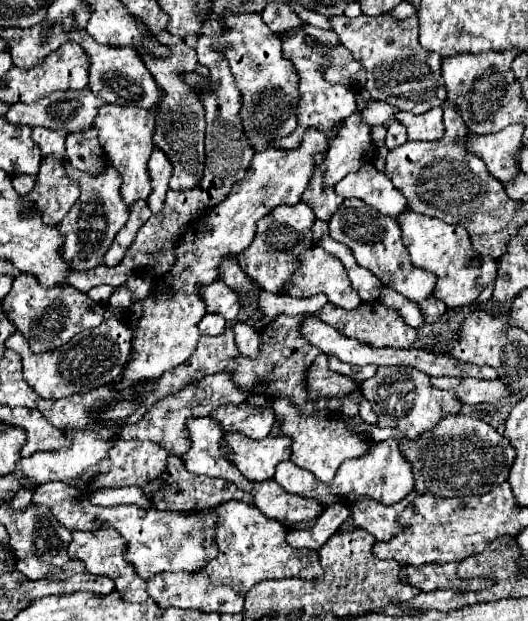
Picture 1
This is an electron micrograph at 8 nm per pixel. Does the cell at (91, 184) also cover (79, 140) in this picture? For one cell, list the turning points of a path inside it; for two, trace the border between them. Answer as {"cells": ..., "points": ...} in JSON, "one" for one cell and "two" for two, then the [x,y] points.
{"cells":"two","points":[[65,160],[68,160],[76,169],[79,169],[80,171],[85,171],[87,174],[90,175],[101,175],[105,171],[106,165],[108,163]]}

